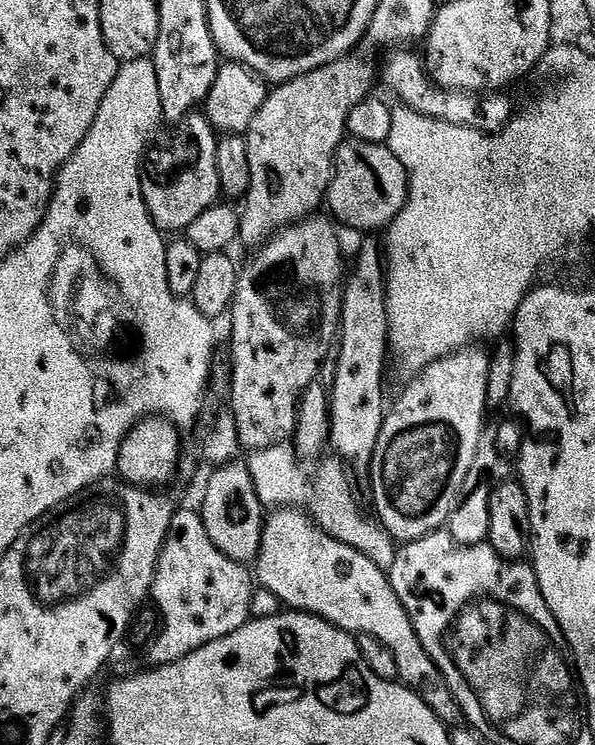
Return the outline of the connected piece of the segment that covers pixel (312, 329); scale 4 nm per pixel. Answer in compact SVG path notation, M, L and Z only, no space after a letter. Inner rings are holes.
M313 214L307 220L301 220L299 224L285 228L283 232L277 232L267 244L255 249L252 261L243 265L238 290L232 299L230 317L232 316L232 408L230 415L234 418L241 449L249 453L258 450L266 450L275 444L283 444L291 441L296 434L296 415L300 412L300 399L304 397L310 385L317 383L320 372L320 363L331 357L334 345L340 334L340 319L342 318L342 298L344 297L344 285L346 283L346 264L344 268L344 256L340 253L340 236L337 225L327 215Z

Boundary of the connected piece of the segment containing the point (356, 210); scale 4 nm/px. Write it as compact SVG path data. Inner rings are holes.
M351 138L345 139L336 152L336 160L332 164L332 181L326 197L326 208L329 208L327 211L334 217L337 225L345 224L348 228L368 232L364 234L376 234L379 228L380 231L387 229L388 225L394 222L394 218L398 218L407 197L408 172L402 166L402 162L398 162L398 158L394 158L394 154L388 149L387 144L371 144Z

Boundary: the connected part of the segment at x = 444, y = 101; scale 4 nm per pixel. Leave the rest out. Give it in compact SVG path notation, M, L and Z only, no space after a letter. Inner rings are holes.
M392 50L387 53L382 64L382 80L384 84L397 96L399 103L405 108L412 108L442 122L450 122L454 126L466 126L479 132L495 134L504 129L508 121L514 115L512 100L503 91L499 92L458 92L447 88L439 88L435 82L428 77L428 69L419 51L416 50Z

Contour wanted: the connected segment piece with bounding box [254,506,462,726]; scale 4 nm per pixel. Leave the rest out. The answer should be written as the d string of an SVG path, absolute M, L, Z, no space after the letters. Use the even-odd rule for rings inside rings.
M295 506L277 508L265 519L262 546L254 561L254 576L259 587L276 595L285 609L320 616L335 628L341 628L344 632L355 634L357 637L378 638L378 642L382 642L382 646L386 646L394 654L394 662L398 662L400 680L420 695L422 702L426 702L426 706L434 710L436 717L448 726L461 723L460 705L457 704L446 678L442 678L442 670L438 670L434 658L426 654L426 646L418 642L418 634L402 602L398 602L398 594L394 594L392 583L388 581L388 572L379 569L374 562L370 562L370 558L366 558L365 554L346 546L324 532L306 511Z

